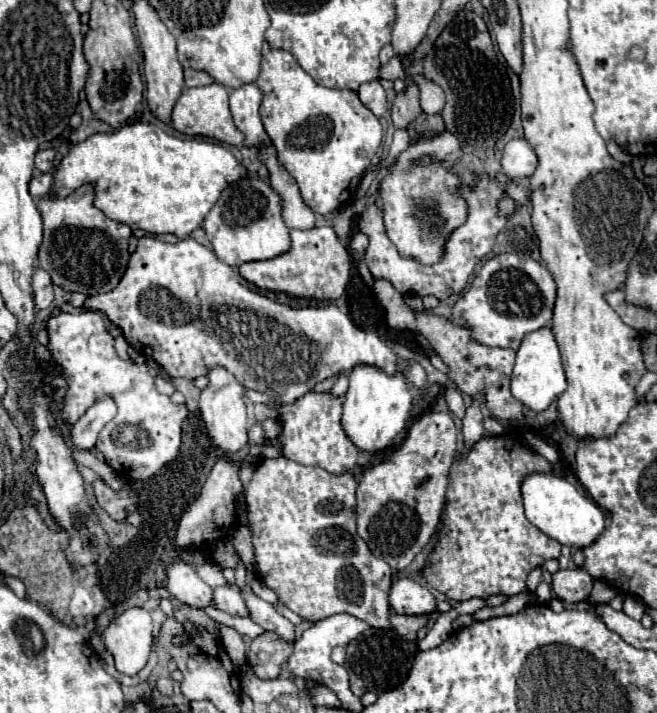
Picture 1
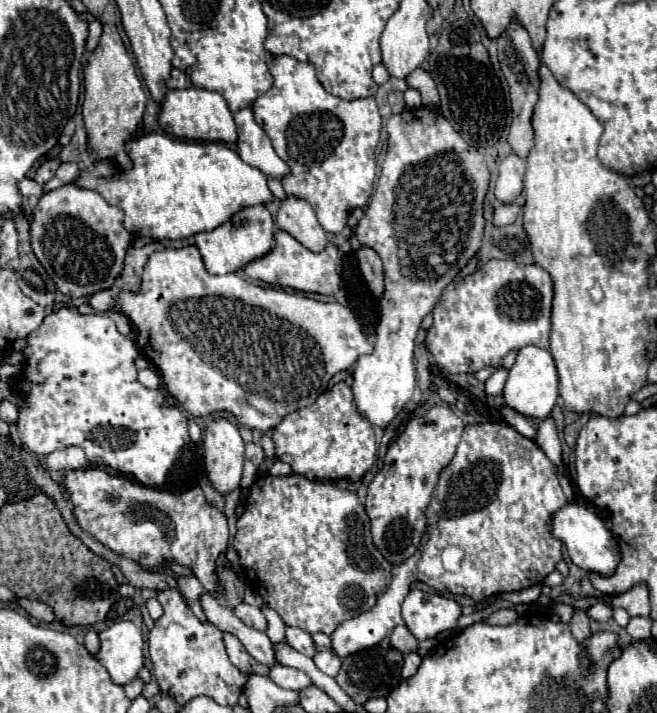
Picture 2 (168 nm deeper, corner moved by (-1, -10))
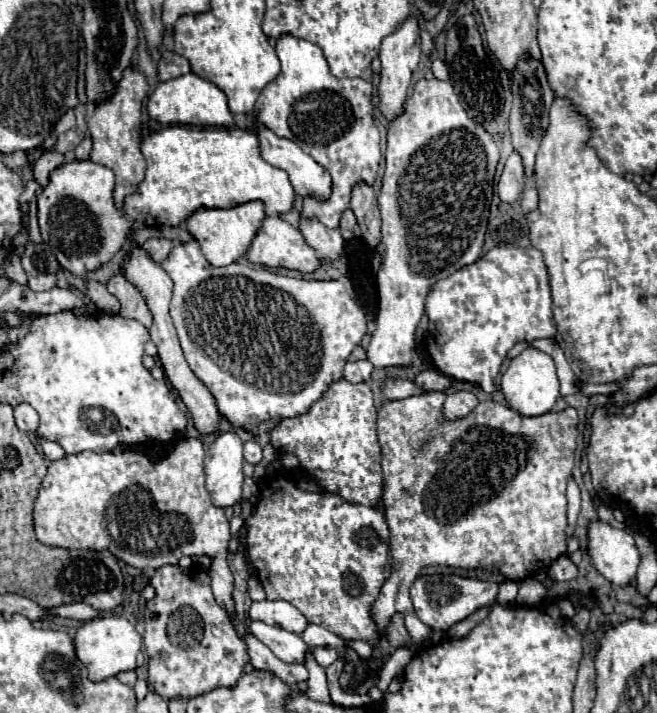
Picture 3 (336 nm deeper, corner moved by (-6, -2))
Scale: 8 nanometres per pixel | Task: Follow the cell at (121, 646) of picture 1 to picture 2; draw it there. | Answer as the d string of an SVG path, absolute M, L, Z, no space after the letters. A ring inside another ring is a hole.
M114 622L100 634L98 662L110 672L114 684L126 686L138 678L144 666L144 638L134 622Z

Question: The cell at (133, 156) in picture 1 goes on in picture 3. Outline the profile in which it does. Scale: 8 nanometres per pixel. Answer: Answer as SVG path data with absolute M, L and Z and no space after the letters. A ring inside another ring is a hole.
M169 126L161 132L151 134L143 140L141 152L147 160L147 174L139 188L125 198L123 212L137 222L147 226L179 226L199 208L231 208L243 202L261 200L265 204L267 216L279 216L293 208L295 190L289 182L285 170L271 166L259 154L259 128L185 128L185 126Z

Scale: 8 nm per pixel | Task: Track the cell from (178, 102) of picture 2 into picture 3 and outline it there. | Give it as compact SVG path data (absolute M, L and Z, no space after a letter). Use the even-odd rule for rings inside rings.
M189 72L167 82L159 82L147 100L147 112L161 124L189 124L189 126L233 126L233 114L227 108L225 94L211 82Z

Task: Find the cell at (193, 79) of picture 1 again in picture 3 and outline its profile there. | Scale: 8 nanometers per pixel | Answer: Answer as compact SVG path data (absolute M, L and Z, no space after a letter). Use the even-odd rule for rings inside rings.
M163 50L159 60L157 60L157 76L161 82L177 78L181 74L187 74L189 70L191 70L189 62L171 50Z

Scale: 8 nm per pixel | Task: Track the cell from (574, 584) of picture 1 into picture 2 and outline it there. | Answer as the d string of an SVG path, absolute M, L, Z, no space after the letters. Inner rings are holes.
M574 608L572 620L570 620L570 628L572 628L574 638L578 638L580 642L590 636L590 620L588 620L588 616L586 616L586 610Z

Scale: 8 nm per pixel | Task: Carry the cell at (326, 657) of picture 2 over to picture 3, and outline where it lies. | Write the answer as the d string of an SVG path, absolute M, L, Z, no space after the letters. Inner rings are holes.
M317 646L317 648L313 648L313 656L315 656L317 664L323 666L323 668L327 668L329 664L333 664L333 662L337 660L337 652L335 652L333 648L327 648L327 646Z

